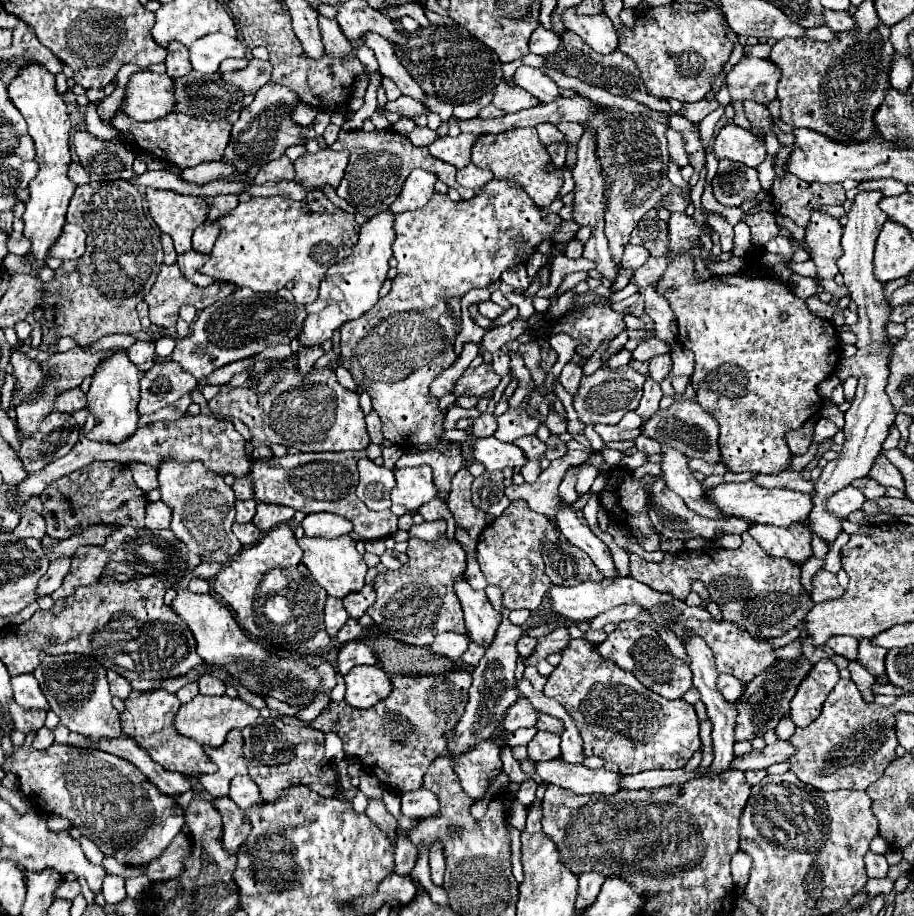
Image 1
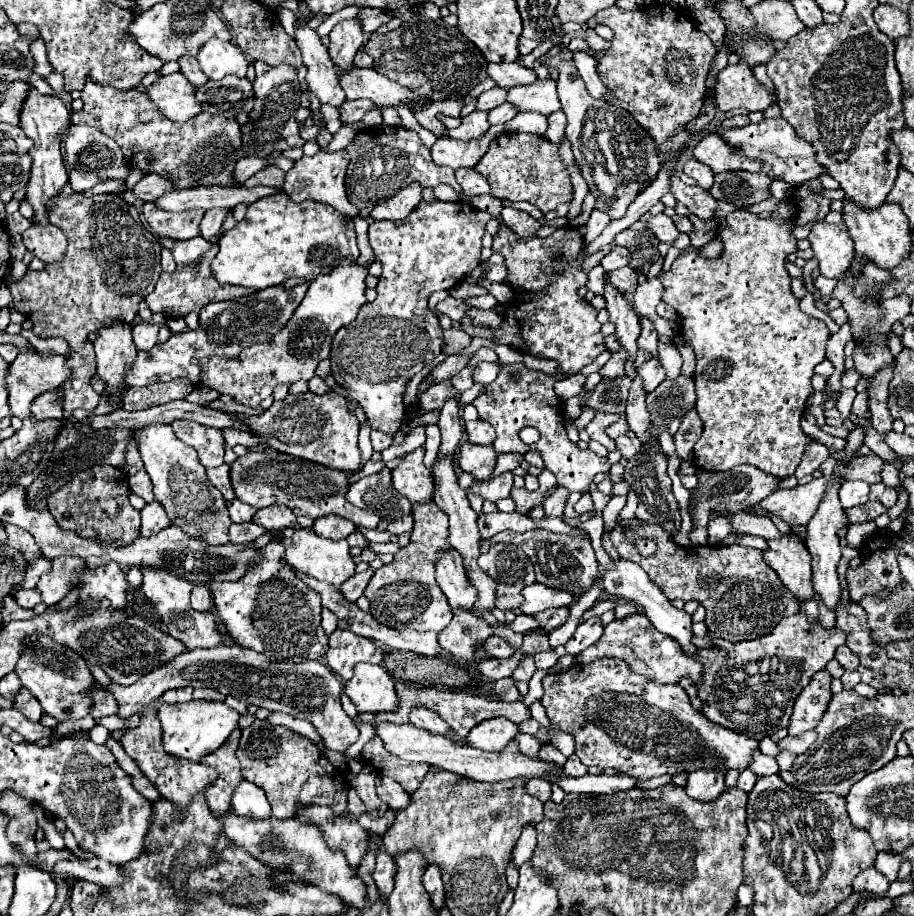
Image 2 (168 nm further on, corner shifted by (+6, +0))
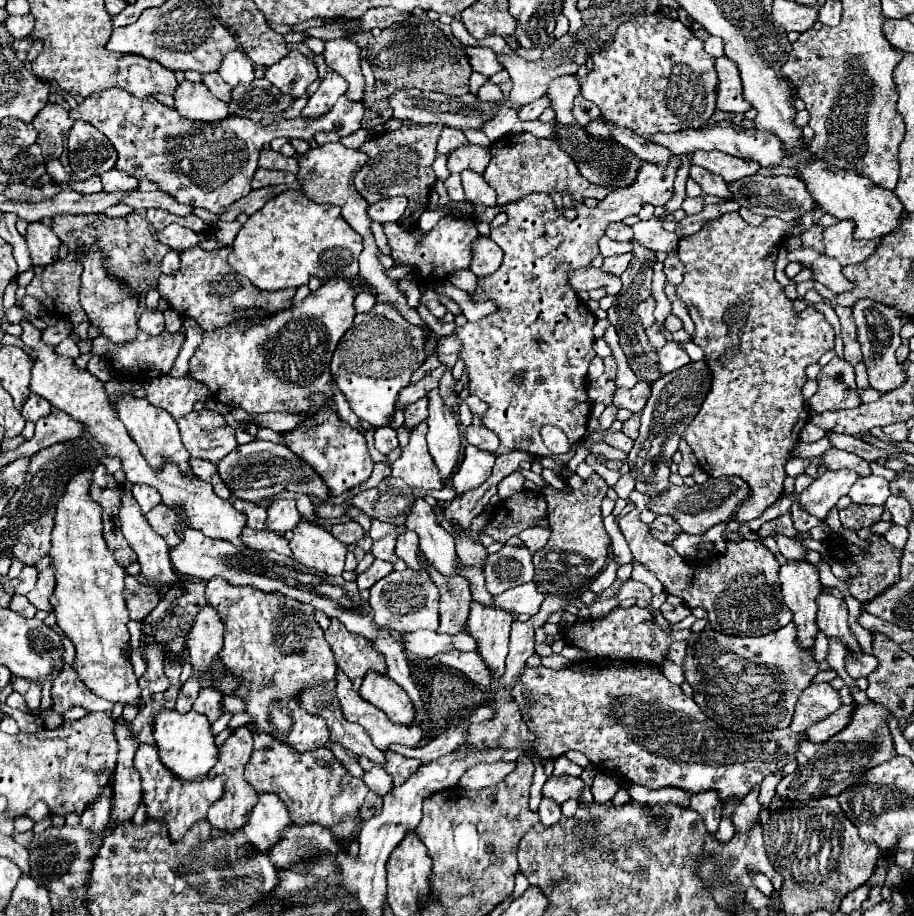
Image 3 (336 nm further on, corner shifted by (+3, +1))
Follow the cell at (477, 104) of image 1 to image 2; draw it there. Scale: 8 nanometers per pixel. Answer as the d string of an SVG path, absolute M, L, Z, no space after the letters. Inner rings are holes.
M494 86L492 90L486 90L478 96L478 106L476 110L492 110L500 104L506 102L506 94L508 94L508 88L500 88L500 86Z

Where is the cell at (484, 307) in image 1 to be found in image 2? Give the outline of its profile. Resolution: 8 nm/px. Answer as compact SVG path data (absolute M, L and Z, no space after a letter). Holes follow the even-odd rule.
M448 296L448 298L442 300L442 302L438 302L436 308L438 308L442 314L450 316L452 320L456 320L456 322L460 322L460 320L466 316L466 310L468 310L468 306L466 306L462 300L456 300L456 298L452 298L452 296Z

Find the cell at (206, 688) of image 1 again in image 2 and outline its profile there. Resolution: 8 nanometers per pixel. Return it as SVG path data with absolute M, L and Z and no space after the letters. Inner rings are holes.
M204 688L204 690L194 690L194 700L214 700L214 702L224 702L226 696L216 692L216 690L210 690L210 688Z

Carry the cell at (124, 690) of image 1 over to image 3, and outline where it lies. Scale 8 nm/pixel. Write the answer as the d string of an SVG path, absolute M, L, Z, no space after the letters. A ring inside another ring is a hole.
M65 665L63 673L55 679L51 697L53 697L53 711L57 713L67 711L69 707L83 707L89 713L113 709L113 703L107 703L107 699L97 697L85 683L79 681L77 671L71 665Z

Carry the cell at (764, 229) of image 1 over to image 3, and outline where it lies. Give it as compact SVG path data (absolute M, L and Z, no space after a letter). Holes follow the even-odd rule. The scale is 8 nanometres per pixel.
M725 213L721 215L719 219L715 221L707 221L699 233L691 235L691 237L683 237L679 239L679 245L677 245L677 253L679 253L679 259L683 261L685 265L685 275L683 275L683 283L675 287L677 291L677 297L687 305L689 309L689 315L695 323L695 343L705 351L705 363L707 367L711 369L711 375L713 375L713 381L711 381L711 391L707 393L707 399L703 401L703 407L699 409L697 417L693 419L693 423L687 427L683 439L689 443L689 447L693 449L697 461L699 461L699 467L703 471L707 471L711 477L719 477L719 475L739 475L743 481L749 483L751 487L751 497L747 499L747 503L743 507L737 509L737 515L733 519L739 519L739 521L749 521L749 519L755 519L759 517L771 503L777 501L777 497L783 493L783 481L787 477L785 473L785 463L789 459L793 459L793 451L797 447L797 443L801 441L799 439L799 433L801 429L805 427L805 423L809 421L809 409L807 409L807 403L803 399L803 393L801 393L801 387L805 385L807 377L805 377L805 369L811 365L811 363L817 363L821 355L825 355L829 349L833 349L833 339L835 339L835 333L833 333L833 327L823 319L821 313L817 313L815 309L805 309L801 313L797 313L793 309L793 301L787 299L783 287L777 283L775 275L773 275L773 267L775 267L775 259L777 259L777 251L779 251L779 243L791 233L793 227L799 225L801 219L795 219L795 221L783 221L779 217L767 217L759 227L753 227L749 225L747 221L743 221L743 217L739 213Z

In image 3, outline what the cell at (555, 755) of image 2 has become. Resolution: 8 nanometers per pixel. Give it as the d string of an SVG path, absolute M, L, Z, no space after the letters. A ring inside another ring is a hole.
M565 755L557 757L555 759L555 769L553 769L553 775L573 775L573 777L579 777L581 775L581 767L575 765L573 761L569 761Z

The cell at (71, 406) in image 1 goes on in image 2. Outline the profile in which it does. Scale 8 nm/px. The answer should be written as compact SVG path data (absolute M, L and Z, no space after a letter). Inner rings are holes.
M52 390L52 392L44 392L44 394L36 396L36 400L30 404L30 412L38 420L64 418L64 408L62 408L62 402L60 402L60 392Z

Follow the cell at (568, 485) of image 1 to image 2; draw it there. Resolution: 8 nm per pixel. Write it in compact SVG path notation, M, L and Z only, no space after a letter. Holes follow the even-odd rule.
M558 488L546 502L544 502L544 518L560 518L564 514L564 506L568 500L568 490L566 488Z

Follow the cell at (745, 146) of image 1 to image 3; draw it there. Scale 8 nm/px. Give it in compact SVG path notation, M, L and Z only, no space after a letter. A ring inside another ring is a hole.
M695 151L693 159L695 165L705 167L711 173L721 175L727 183L755 175L761 167L755 161L747 161L747 159L739 159L721 151Z

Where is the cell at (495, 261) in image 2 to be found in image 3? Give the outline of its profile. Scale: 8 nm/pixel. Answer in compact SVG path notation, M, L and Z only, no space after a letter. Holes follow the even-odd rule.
M479 237L473 243L473 251L475 251L475 257L473 257L469 269L479 279L483 279L485 275L493 275L499 269L501 259L503 259L503 251L489 237Z

